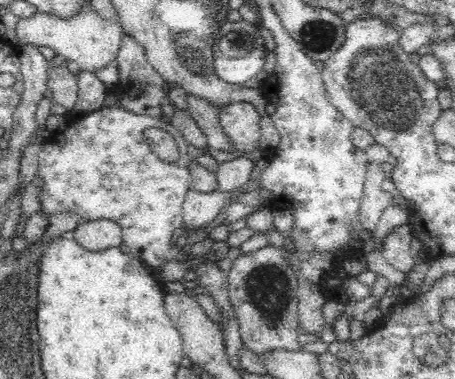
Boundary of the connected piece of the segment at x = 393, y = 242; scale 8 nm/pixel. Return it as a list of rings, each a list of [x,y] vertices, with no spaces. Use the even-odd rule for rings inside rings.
[[[408,223],[392,228],[392,232],[384,238],[384,243],[382,243],[382,255],[388,265],[405,274],[415,266],[412,248],[410,248],[414,237]]]

